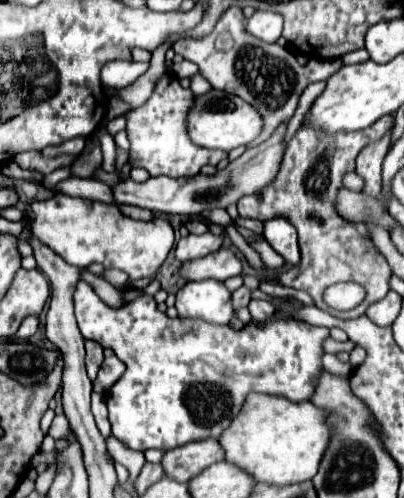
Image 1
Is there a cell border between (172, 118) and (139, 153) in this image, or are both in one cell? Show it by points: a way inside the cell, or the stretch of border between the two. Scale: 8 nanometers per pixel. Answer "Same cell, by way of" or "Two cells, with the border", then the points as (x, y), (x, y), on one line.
Same cell, by way of (156, 144)

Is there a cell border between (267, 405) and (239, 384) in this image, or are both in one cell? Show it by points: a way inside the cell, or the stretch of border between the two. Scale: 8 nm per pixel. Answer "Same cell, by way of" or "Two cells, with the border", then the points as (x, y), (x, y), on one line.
Two cells, with the border (230, 427), (230, 422), (238, 415), (238, 412), (241, 412), (246, 396), (252, 392), (270, 396), (278, 395), (286, 397), (292, 402), (307, 401)

